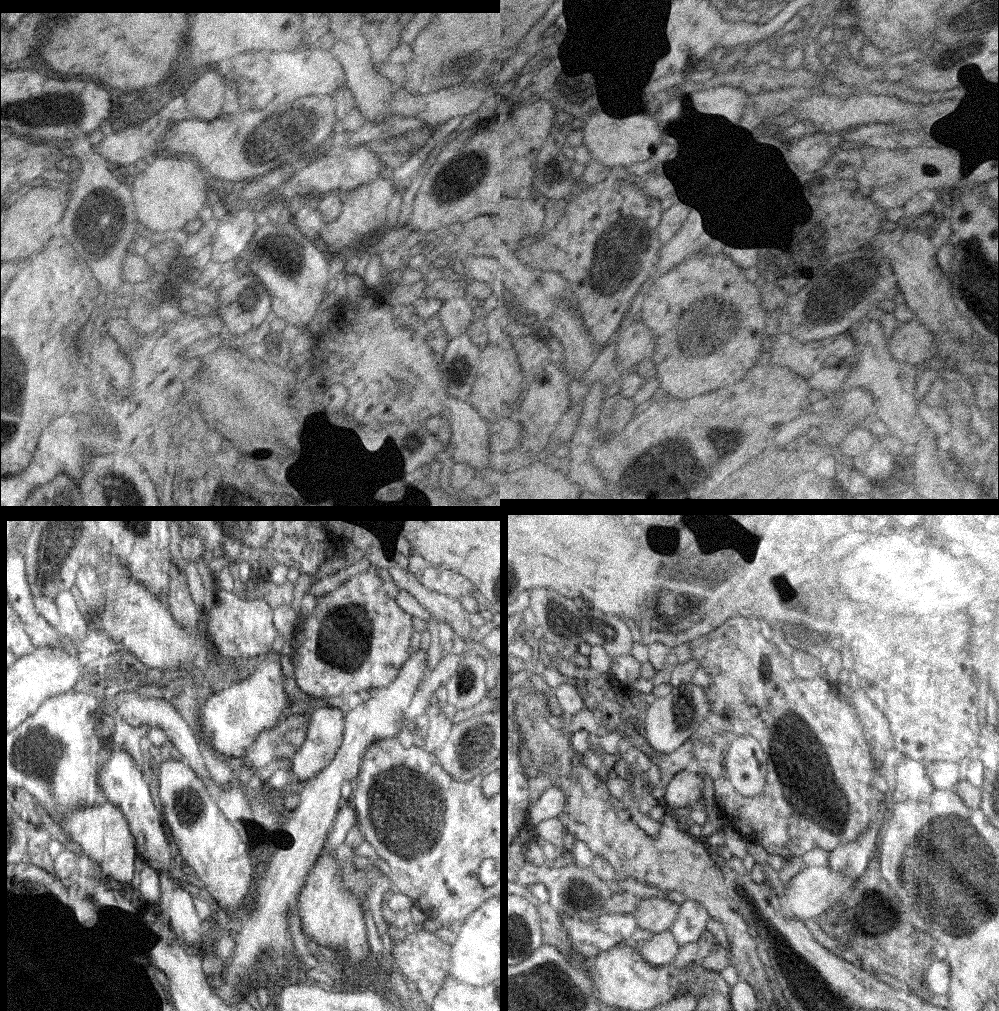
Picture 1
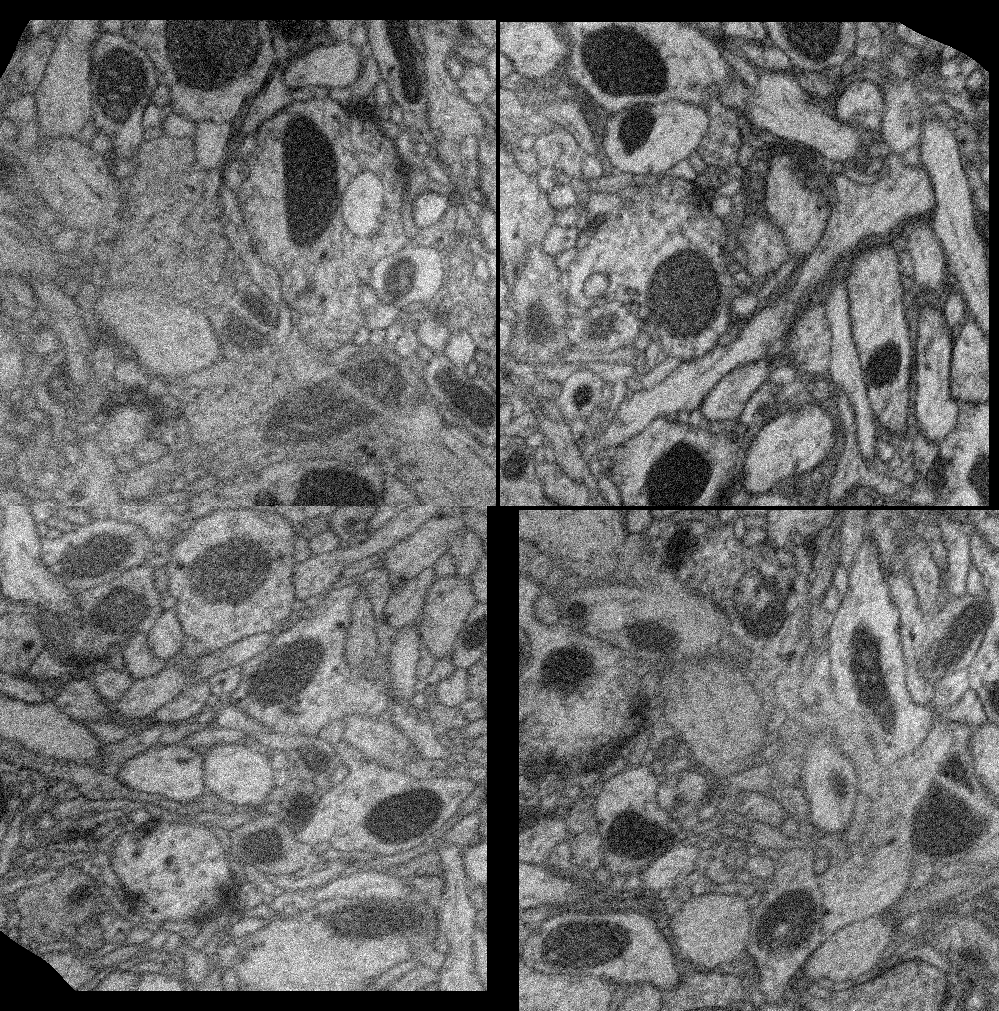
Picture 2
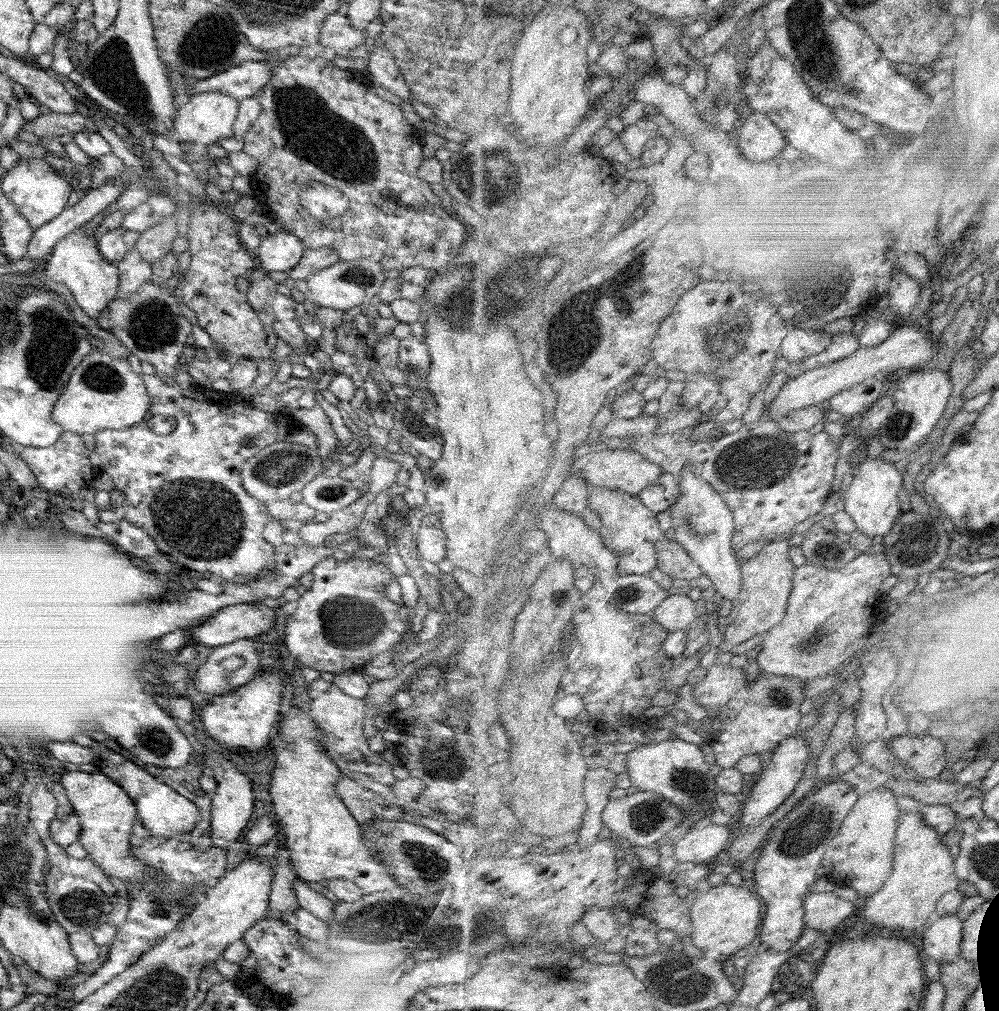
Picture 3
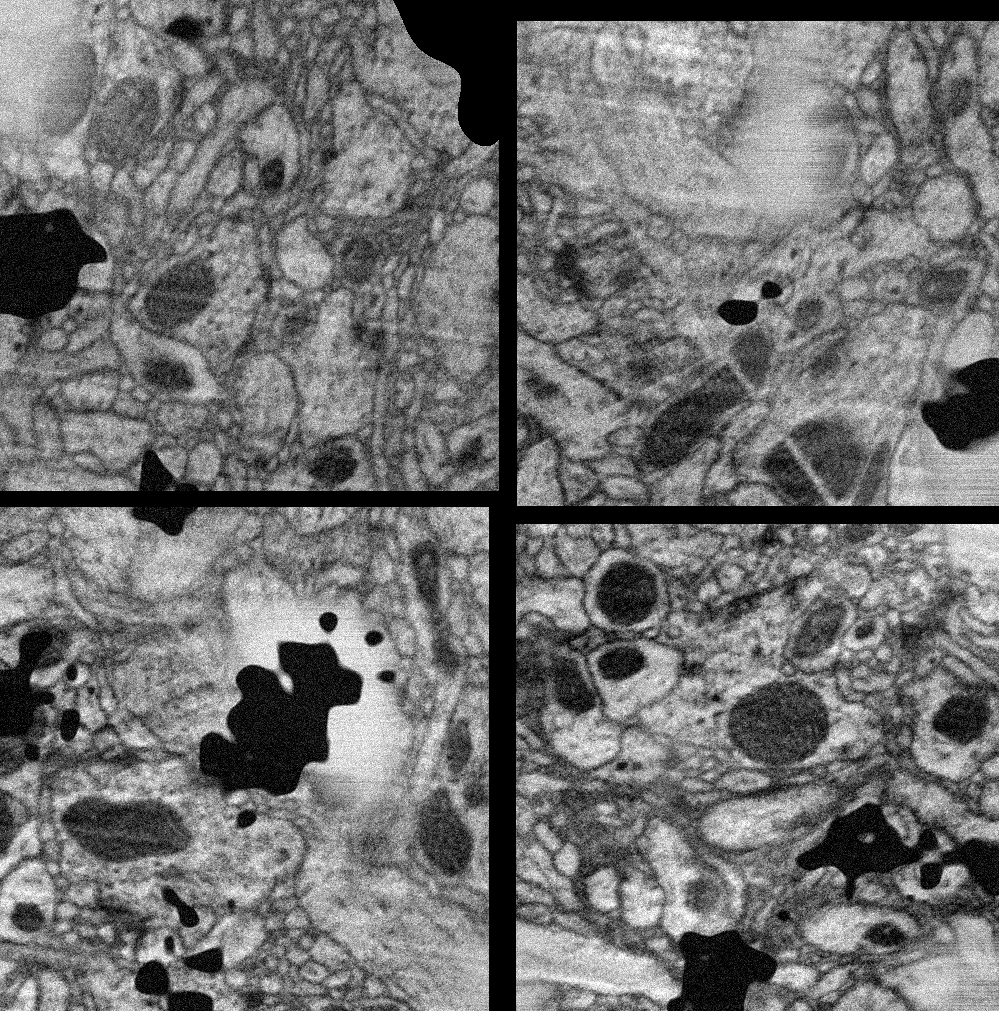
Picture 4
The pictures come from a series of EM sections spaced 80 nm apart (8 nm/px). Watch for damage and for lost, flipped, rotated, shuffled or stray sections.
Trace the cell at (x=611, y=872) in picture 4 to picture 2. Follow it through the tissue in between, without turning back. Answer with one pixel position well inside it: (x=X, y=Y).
(x=863, y=103)

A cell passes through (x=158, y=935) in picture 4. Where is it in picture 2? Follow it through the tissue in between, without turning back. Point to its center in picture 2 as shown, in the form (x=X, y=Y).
(x=429, y=207)

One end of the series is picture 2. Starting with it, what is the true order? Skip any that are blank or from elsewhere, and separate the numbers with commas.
2, 1, 3, 4

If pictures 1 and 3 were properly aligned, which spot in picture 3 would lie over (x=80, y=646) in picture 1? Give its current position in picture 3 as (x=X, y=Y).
(x=277, y=875)

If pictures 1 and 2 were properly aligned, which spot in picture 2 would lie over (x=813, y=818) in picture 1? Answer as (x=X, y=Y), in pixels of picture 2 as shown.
(x=319, y=132)

